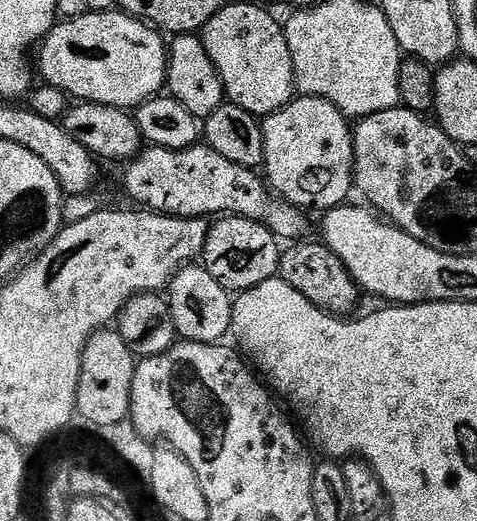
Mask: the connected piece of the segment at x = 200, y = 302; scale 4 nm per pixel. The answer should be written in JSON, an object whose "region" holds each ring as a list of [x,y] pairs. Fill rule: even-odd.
{"region":[[[189,264],[178,270],[167,287],[169,319],[178,335],[186,342],[220,343],[224,334],[228,335],[233,322],[233,303],[230,291],[224,290],[205,271],[204,265]]]}

